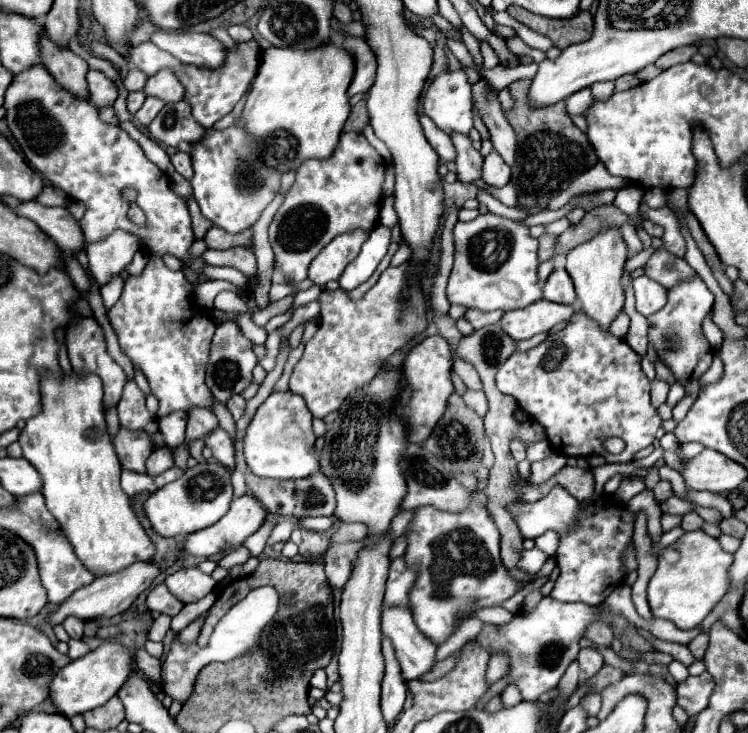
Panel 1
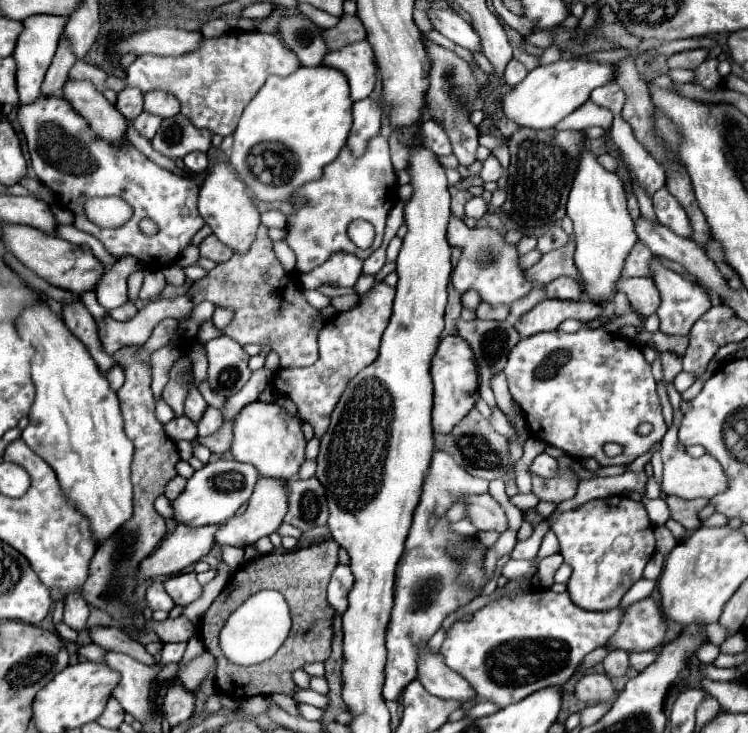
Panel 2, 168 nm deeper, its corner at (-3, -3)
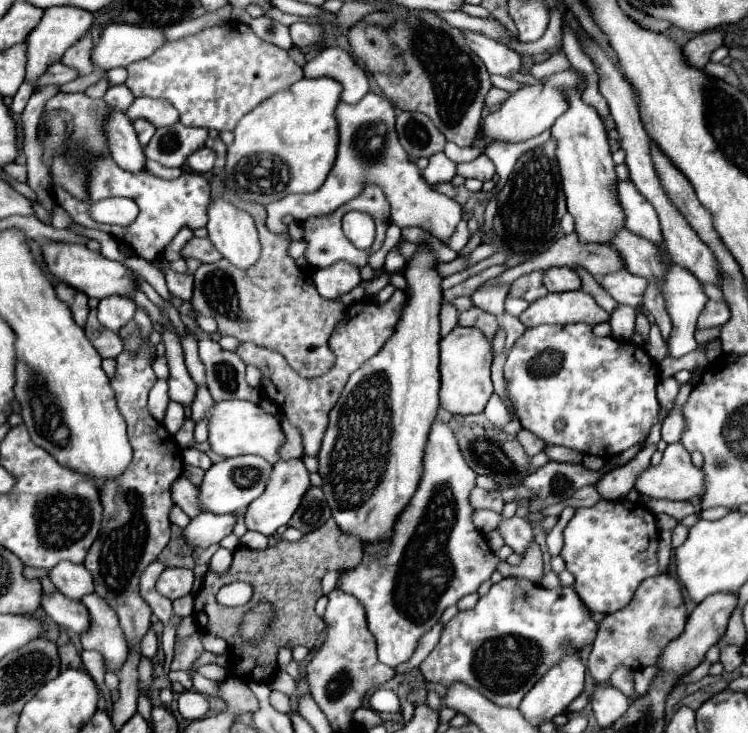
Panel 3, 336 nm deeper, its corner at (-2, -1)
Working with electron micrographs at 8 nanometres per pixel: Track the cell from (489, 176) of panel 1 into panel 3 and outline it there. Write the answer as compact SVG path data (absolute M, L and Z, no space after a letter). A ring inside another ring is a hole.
M482 153L478 159L470 161L470 163L462 163L458 165L458 175L462 177L474 177L474 179L480 179L480 181L490 181L494 177L494 163Z

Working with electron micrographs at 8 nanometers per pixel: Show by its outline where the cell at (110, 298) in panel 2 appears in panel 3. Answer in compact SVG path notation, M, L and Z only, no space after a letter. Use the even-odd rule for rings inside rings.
M110 295L100 301L98 319L102 325L106 325L108 329L118 333L118 329L134 317L134 311L136 311L134 301L130 301L128 297L122 297L122 295Z

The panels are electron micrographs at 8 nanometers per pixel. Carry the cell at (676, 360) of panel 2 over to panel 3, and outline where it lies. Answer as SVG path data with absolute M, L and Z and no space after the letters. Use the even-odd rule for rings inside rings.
M672 265L670 271L666 273L666 281L664 281L664 287L662 287L662 295L666 297L666 309L670 313L670 319L672 319L672 333L666 341L668 345L668 351L670 351L670 357L682 357L690 351L696 349L696 341L694 341L694 329L696 329L696 319L702 311L702 307L706 305L708 297L704 295L702 287L700 287L700 281L686 269L678 267L678 265Z

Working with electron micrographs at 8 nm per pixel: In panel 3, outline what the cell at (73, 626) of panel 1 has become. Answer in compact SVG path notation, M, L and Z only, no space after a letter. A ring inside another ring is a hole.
M68 561L58 563L50 571L50 581L56 585L56 589L64 595L70 597L72 601L82 601L86 593L92 593L92 577L86 573L84 565L74 565Z

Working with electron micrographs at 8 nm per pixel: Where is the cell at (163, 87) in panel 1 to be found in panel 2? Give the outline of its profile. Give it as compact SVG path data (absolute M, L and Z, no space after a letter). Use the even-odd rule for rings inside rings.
M149 91L145 93L145 105L143 111L159 115L161 119L173 117L179 113L179 101L173 95L167 95L165 91Z

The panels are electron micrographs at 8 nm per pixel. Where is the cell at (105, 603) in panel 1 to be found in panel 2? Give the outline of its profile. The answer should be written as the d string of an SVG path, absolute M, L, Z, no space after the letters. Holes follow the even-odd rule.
M179 523L177 529L161 541L161 547L141 563L137 579L181 573L185 567L197 563L215 547L215 531L219 527L221 525L191 527Z

